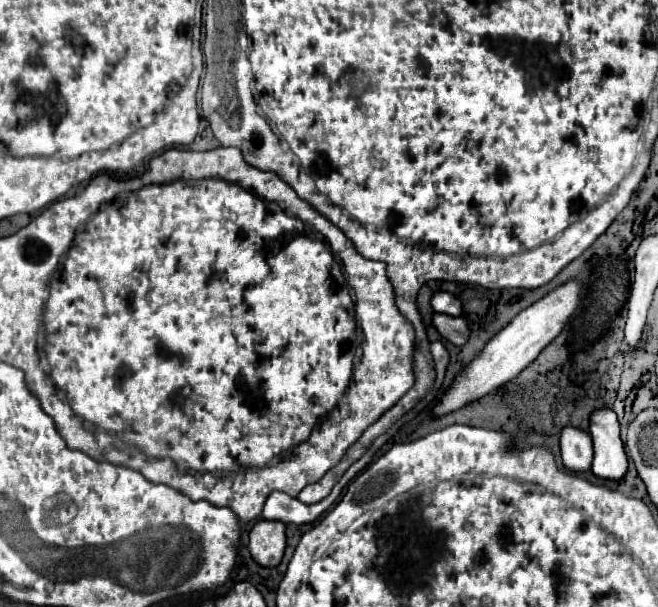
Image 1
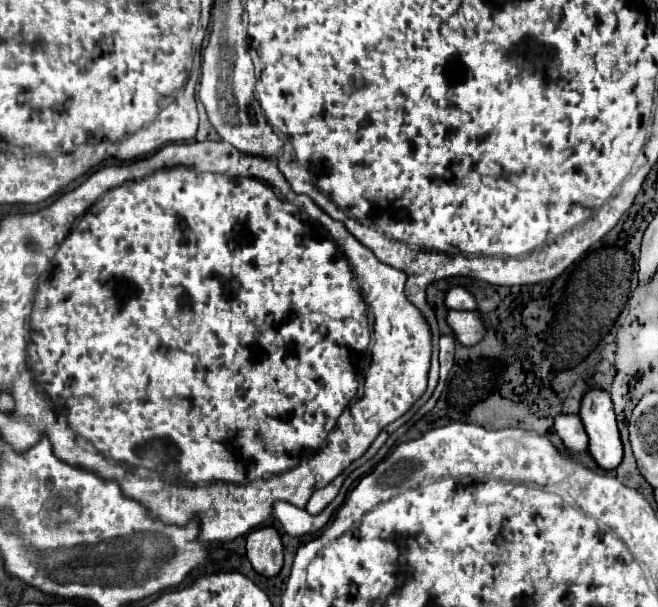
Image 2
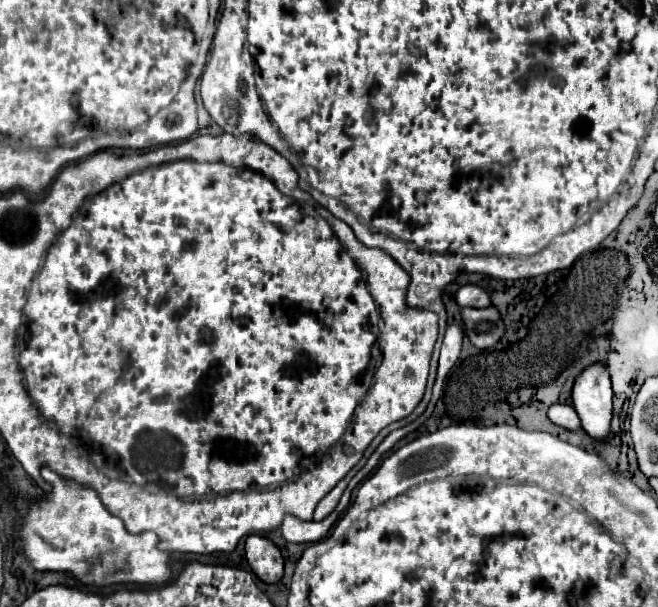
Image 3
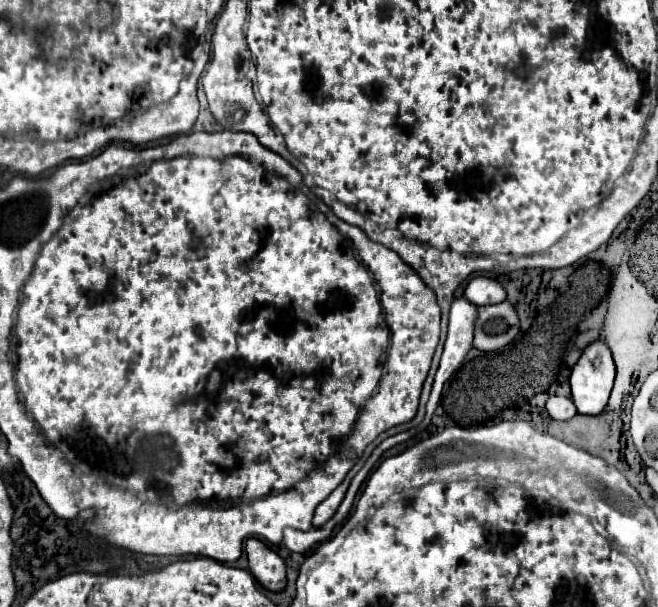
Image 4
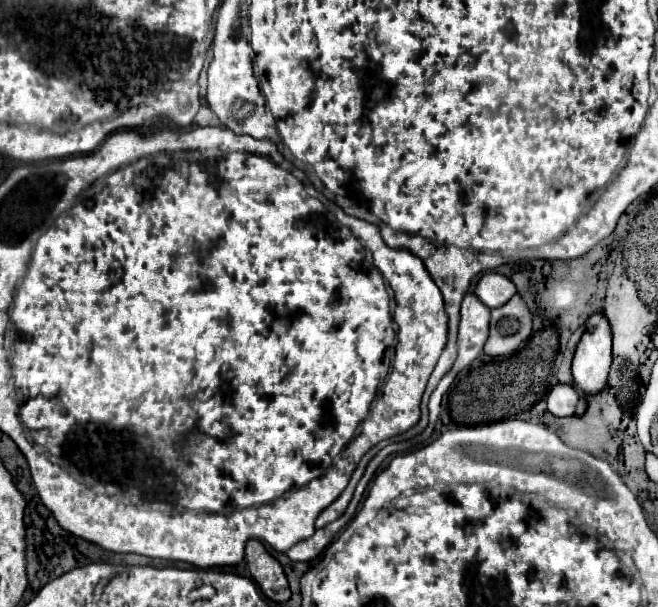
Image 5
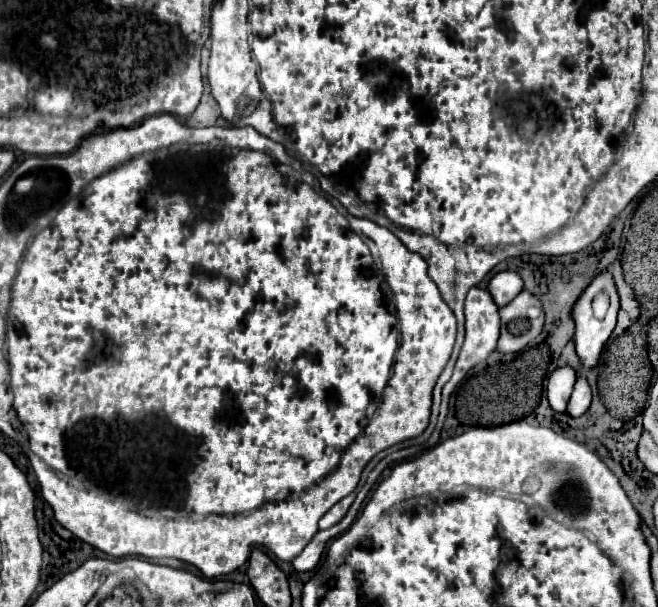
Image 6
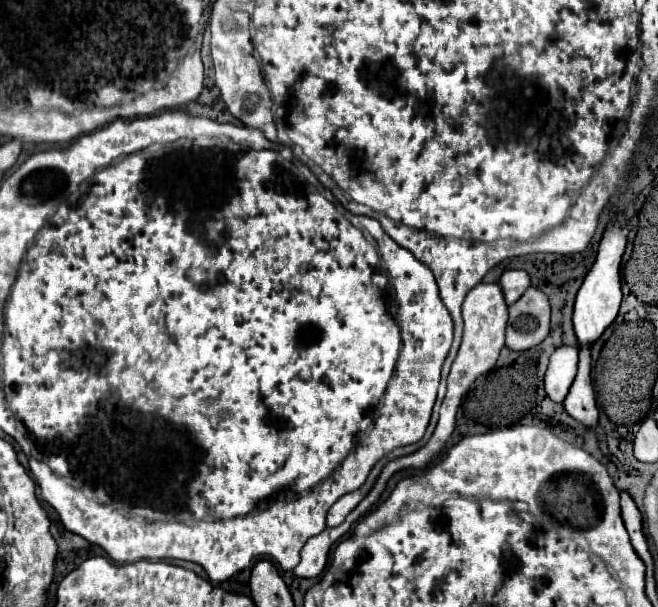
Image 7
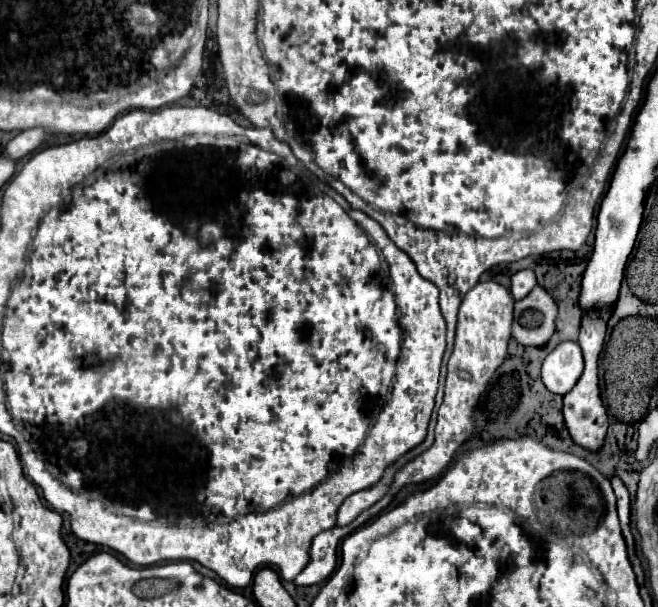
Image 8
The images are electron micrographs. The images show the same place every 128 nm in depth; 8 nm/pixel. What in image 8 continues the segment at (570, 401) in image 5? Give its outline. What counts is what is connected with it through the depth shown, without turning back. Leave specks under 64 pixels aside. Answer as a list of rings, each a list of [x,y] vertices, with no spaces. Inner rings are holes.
[[[576,342],[558,344],[542,364],[542,382],[554,394],[566,394],[574,388],[582,374],[584,362]]]

